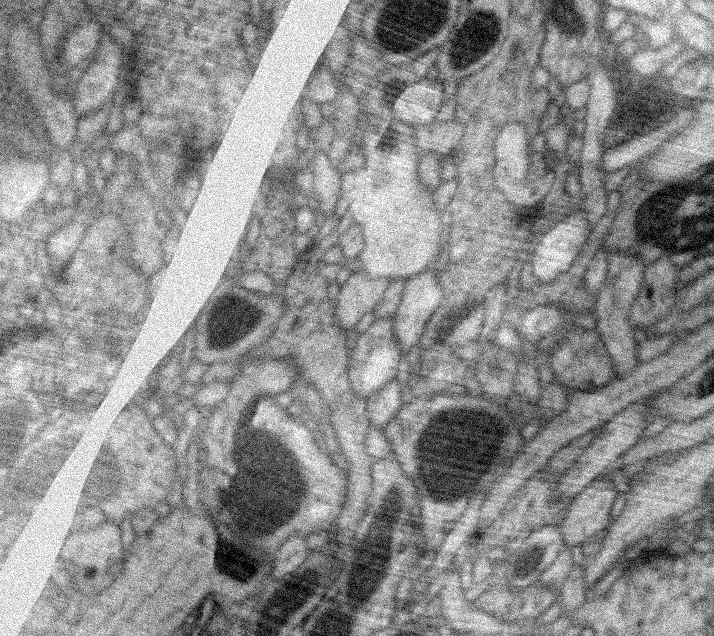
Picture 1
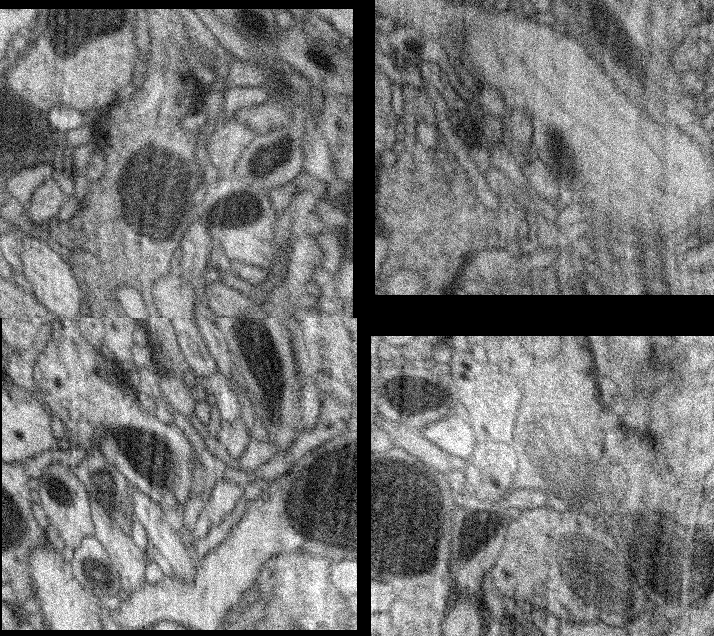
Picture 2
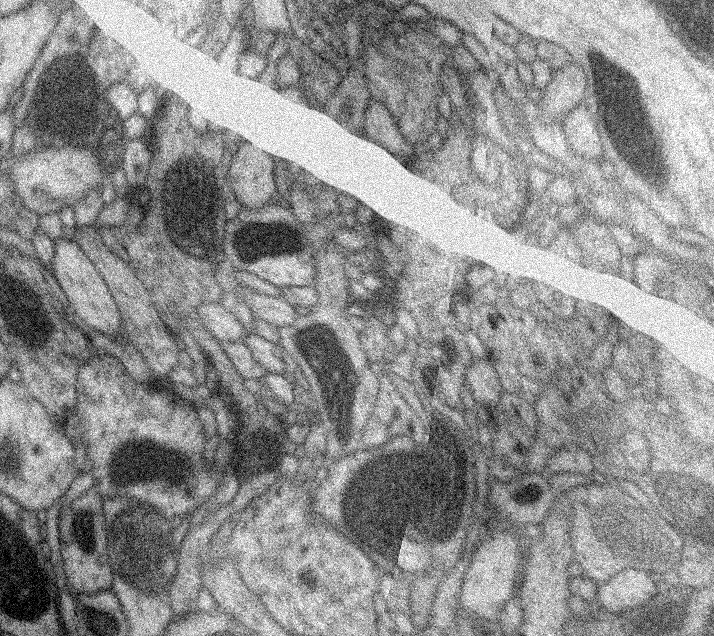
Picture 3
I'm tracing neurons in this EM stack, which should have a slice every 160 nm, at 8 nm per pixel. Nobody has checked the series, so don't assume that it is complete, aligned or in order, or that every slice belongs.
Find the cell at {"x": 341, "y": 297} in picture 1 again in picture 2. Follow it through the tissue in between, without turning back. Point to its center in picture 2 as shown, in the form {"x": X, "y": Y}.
{"x": 223, "y": 302}

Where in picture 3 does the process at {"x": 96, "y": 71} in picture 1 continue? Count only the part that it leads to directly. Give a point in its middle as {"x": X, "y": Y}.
{"x": 582, "y": 135}

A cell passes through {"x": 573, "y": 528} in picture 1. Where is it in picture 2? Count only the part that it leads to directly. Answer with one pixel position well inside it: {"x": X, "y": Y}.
{"x": 65, "y": 500}

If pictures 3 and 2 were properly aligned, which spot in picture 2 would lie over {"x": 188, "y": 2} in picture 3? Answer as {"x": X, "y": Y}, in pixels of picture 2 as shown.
{"x": 112, "y": 60}

